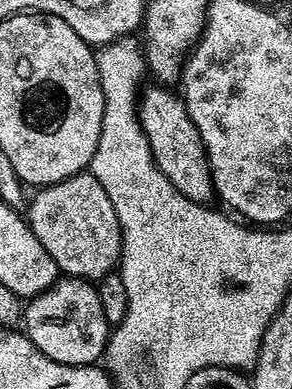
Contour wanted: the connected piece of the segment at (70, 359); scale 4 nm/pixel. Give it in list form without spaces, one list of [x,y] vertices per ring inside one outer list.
[[[60,277],[48,290],[26,303],[22,329],[49,360],[70,366],[90,366],[104,357],[109,325],[97,289],[88,279]]]

